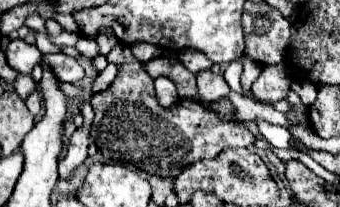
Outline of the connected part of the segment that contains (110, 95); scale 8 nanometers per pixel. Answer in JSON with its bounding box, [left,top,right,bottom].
[91,50,255,178]

